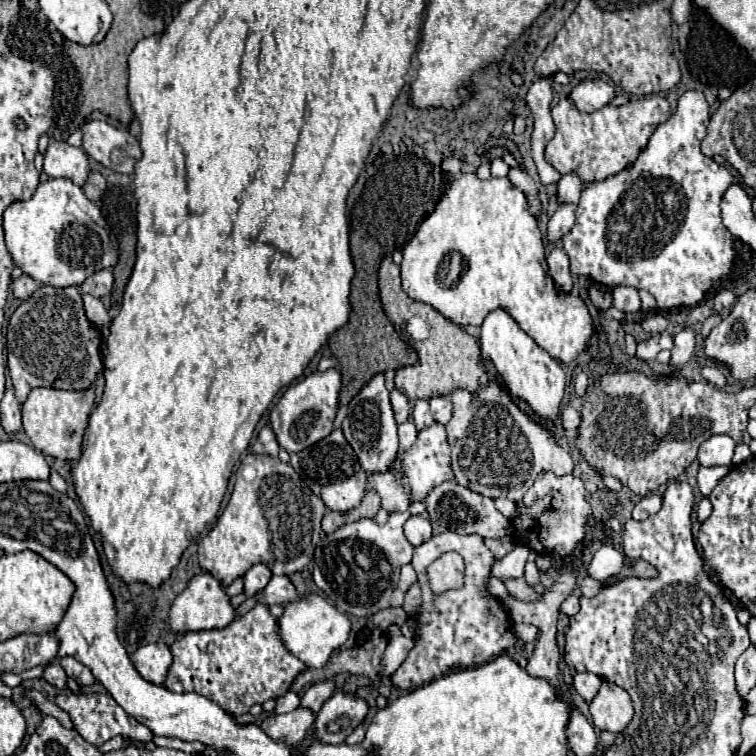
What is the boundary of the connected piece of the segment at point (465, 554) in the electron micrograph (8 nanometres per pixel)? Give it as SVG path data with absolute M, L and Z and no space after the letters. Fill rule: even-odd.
M442 532L414 548L412 566L418 574L418 582L422 584L422 608L420 608L422 626L418 628L418 644L402 662L402 666L392 674L392 682L398 688L410 690L428 684L430 680L440 678L450 670L464 670L486 664L488 660L500 656L508 646L514 646L516 638L512 634L512 626L508 624L508 612L486 590L486 580L492 564L494 558L490 550L484 546L482 538L474 534L462 536L456 532ZM450 550L460 552L460 556L464 558L466 564L464 586L434 596L428 584L428 566Z

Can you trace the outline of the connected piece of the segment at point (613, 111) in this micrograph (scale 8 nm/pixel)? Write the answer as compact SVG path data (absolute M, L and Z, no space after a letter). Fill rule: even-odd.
M652 94L640 100L630 100L620 108L604 106L588 114L580 112L570 98L564 98L552 108L552 118L556 134L546 144L546 162L550 162L560 174L576 172L584 182L592 182L604 180L632 166L654 130L670 118L670 104L664 96Z

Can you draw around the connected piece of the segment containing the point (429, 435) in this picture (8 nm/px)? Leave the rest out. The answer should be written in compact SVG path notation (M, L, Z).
M438 422L420 430L418 440L412 444L412 448L408 448L400 454L400 460L402 460L402 466L398 472L398 484L404 486L408 496L416 502L424 502L426 496L436 486L448 482L448 480L454 480L454 474L450 468L450 448L448 448L448 440L446 440L446 430Z

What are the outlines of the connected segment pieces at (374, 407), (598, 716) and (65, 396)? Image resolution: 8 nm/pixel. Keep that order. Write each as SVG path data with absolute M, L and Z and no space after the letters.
M376 374L348 404L348 416L342 422L342 432L348 444L354 448L362 470L372 474L384 474L392 468L398 456L398 436L396 436L396 420L390 406L388 390L384 386L384 374Z
M602 682L596 698L590 702L590 712L598 730L620 734L632 722L634 706L628 692L616 684Z
M34 388L22 404L22 420L34 448L58 460L76 460L82 454L82 438L88 416L94 410L94 390L64 392L54 388Z

